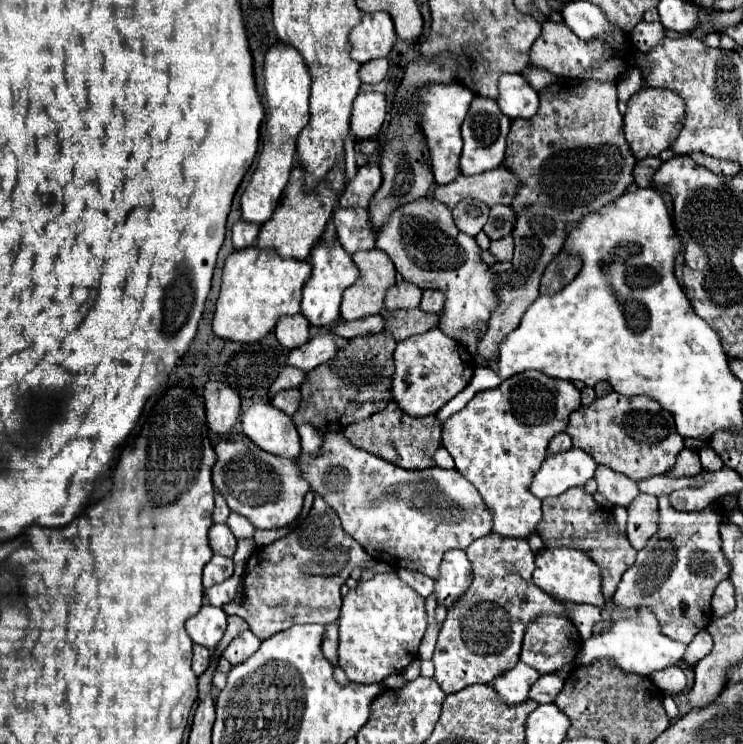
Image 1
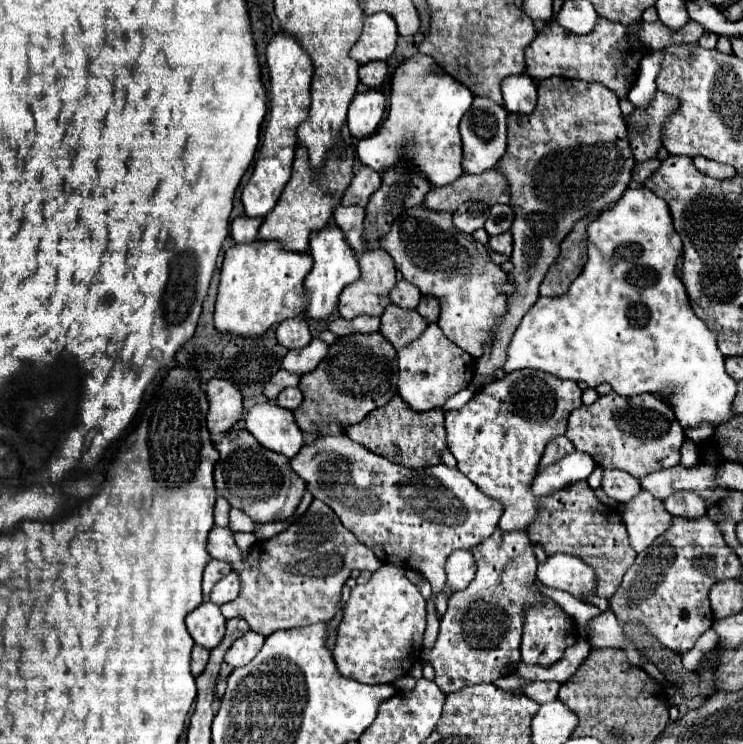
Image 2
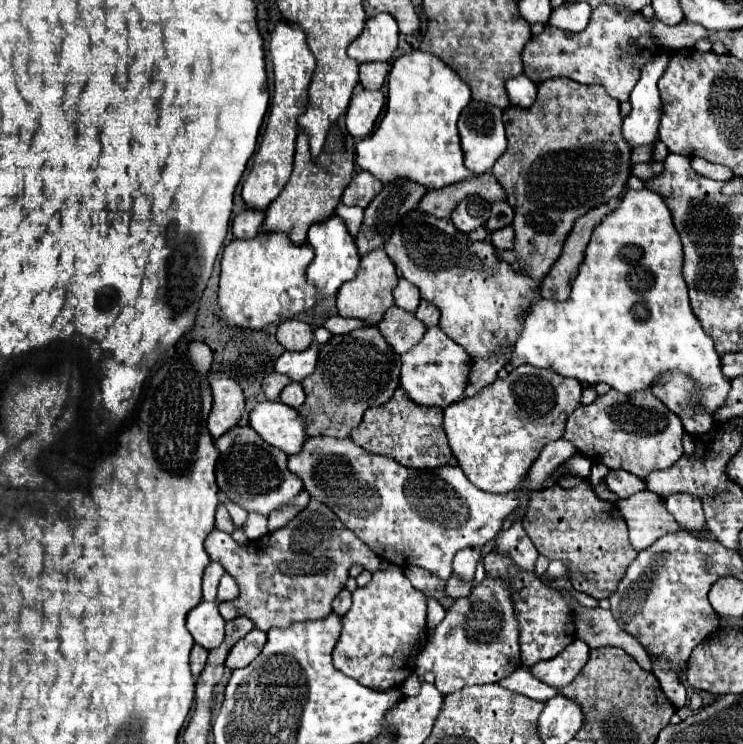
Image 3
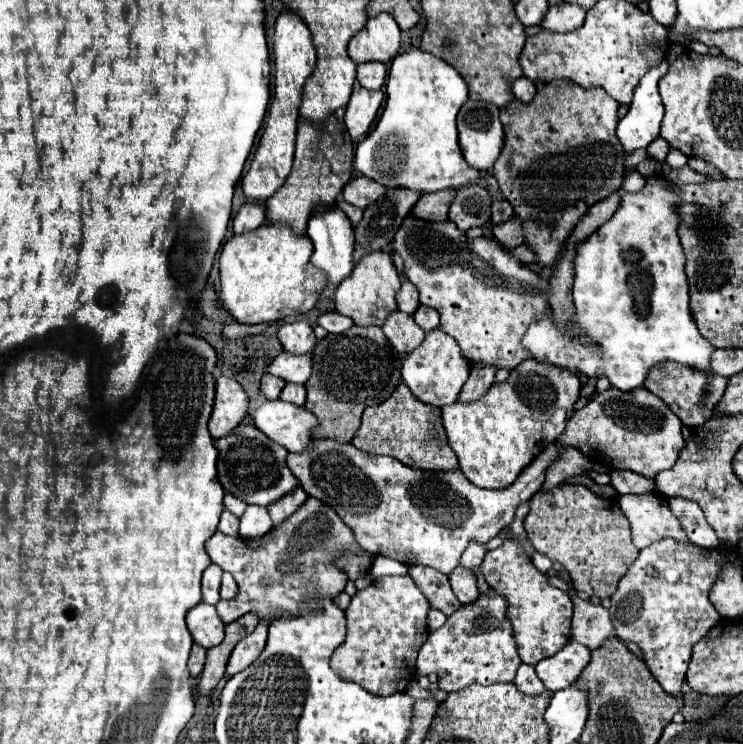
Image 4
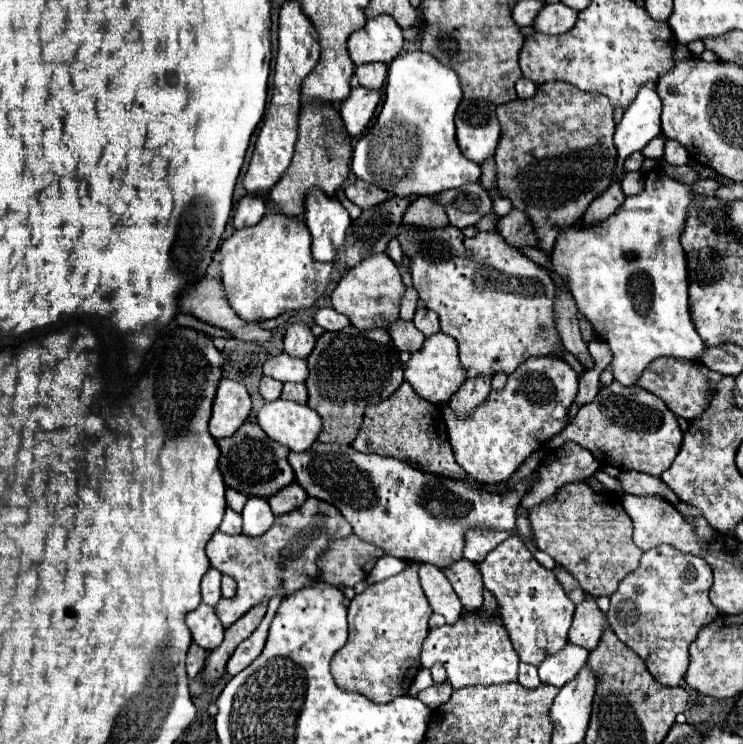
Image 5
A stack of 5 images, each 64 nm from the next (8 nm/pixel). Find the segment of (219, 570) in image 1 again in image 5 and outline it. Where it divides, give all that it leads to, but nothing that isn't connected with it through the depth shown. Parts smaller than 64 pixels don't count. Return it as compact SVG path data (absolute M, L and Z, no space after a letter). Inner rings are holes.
M210 568L202 578L202 602L208 606L216 606L220 596L220 578L222 574L216 568Z

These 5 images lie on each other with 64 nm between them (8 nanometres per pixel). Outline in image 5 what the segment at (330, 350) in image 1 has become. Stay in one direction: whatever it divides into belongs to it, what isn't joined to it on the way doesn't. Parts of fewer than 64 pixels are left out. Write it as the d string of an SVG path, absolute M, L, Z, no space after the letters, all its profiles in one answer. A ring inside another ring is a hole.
M278 354L264 364L264 374L280 382L304 382L308 378L308 362L304 358Z

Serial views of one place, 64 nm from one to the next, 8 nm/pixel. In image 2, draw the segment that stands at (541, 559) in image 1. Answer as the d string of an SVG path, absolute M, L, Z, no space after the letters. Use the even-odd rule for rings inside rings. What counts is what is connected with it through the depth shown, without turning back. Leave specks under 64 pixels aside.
M554 554L538 564L536 580L542 586L558 588L578 600L598 606L602 612L609 609L609 601L596 596L596 574L580 558L572 554Z

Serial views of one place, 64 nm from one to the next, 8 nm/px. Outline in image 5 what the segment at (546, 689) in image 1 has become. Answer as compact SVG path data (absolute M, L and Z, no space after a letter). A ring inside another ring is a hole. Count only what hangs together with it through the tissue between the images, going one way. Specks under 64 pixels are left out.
M520 664L520 670L518 670L518 682L524 686L524 688L528 688L528 690L534 690L534 688L538 688L542 682L540 682L540 678L538 678L538 672L536 672L536 666L532 666L532 664Z

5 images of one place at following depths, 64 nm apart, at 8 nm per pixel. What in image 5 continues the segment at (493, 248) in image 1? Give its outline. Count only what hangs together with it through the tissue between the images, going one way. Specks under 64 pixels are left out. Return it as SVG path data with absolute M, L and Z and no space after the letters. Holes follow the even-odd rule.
M512 210L508 216L500 218L496 224L496 230L512 248L524 248L526 244L536 246L532 222L520 210ZM526 222L528 222L528 236L526 236Z

